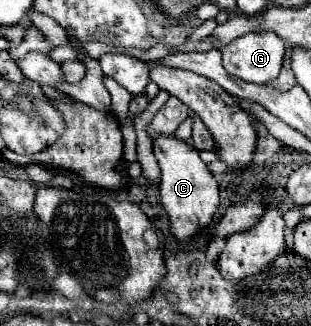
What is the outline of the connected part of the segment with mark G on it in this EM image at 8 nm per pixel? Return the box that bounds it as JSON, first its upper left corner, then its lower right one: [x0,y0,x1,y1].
[223,34,285,84]

